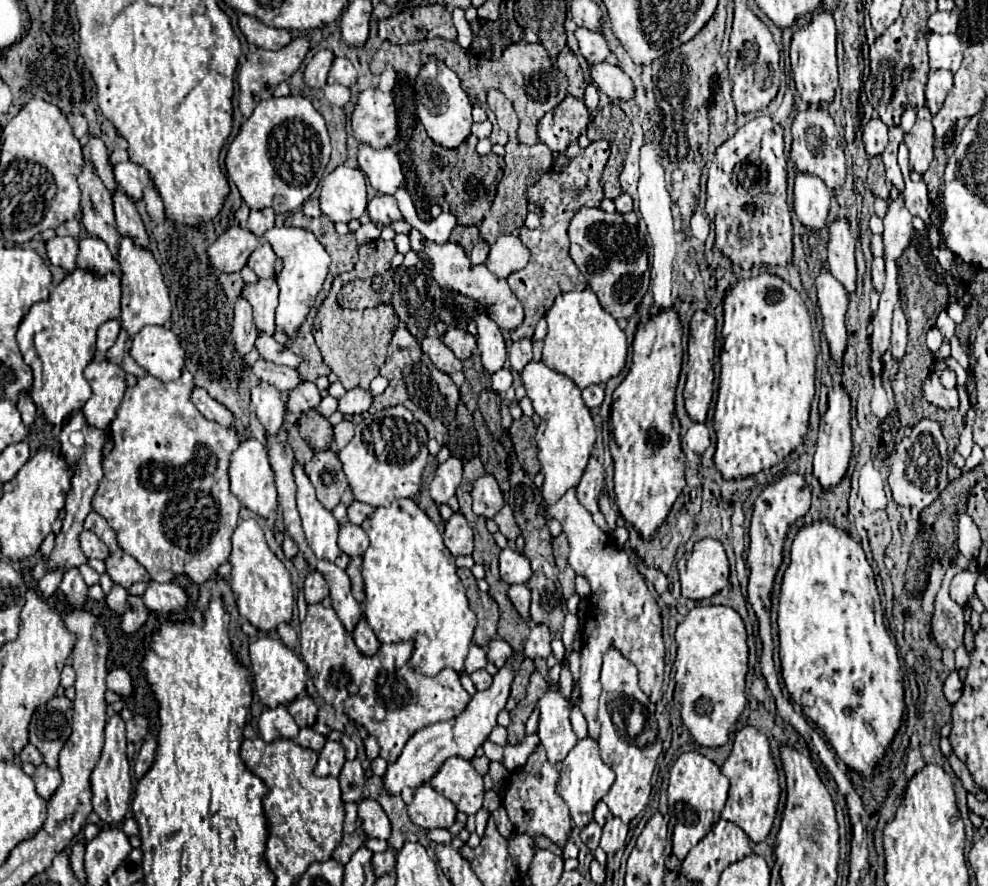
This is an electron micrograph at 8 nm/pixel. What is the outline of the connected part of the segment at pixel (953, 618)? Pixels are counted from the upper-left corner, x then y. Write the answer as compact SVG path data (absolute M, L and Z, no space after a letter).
M959 561L953 562L946 571L942 588L936 594L936 608L932 614L932 636L940 648L956 650L964 640L964 610L948 594L948 584L962 569Z

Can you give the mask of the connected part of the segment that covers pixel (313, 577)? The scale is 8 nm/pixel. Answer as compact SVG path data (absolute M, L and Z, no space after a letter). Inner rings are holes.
M312 570L304 582L304 594L306 594L306 602L308 604L316 604L316 602L322 602L326 596L328 596L328 582L326 578L318 572L318 570Z

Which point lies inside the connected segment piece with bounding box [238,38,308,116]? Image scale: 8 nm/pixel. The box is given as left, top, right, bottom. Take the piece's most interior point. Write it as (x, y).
(263, 70)

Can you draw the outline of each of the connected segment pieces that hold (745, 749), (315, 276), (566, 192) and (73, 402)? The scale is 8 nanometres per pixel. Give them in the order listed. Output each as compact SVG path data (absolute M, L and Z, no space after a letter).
M744 726L734 738L734 748L722 766L722 774L730 780L730 792L720 816L728 822L738 824L754 844L762 842L774 824L782 792L778 770L770 750L770 740L754 726Z
M272 228L264 234L264 240L268 240L276 256L282 258L282 272L276 278L280 288L280 302L276 308L276 332L282 332L290 340L294 340L310 308L314 306L318 292L322 290L330 266L330 256L324 250L324 246L316 240L316 236L304 228Z
M598 140L592 142L588 148L584 148L576 158L570 160L566 170L560 174L544 174L538 184L528 188L528 202L534 202L542 208L540 214L540 228L536 232L520 232L520 240L526 244L530 250L530 260L528 264L508 276L510 290L514 296L520 300L524 308L524 322L516 330L510 330L512 340L522 340L522 338L532 338L536 322L550 310L556 294L570 292L570 290L584 290L588 286L586 278L582 272L576 268L568 254L568 224L572 216L584 208L584 206L600 206L604 194L600 186L602 170L606 166L606 160L610 156L610 144L608 140Z
M76 266L46 302L36 302L30 308L20 324L16 340L24 362L34 372L30 396L50 424L62 424L72 410L80 410L90 398L92 390L84 378L84 368L94 358L98 326L112 318L120 318L120 278L114 272L98 276Z

